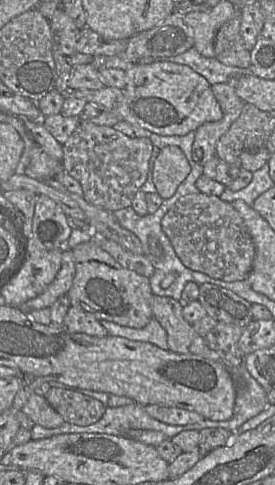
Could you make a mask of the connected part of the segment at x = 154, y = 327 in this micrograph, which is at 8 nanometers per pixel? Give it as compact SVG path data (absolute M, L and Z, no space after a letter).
M154 317L143 328L121 326L106 320L99 321L111 336L125 337L134 341L149 342L161 349L168 349L167 332Z

